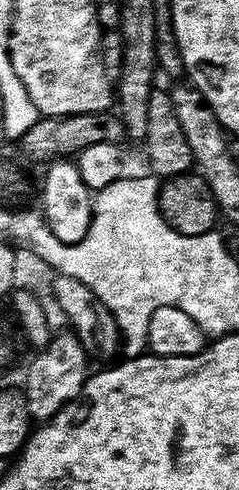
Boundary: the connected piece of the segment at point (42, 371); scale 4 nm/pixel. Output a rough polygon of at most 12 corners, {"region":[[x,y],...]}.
{"region":[[54,334],[29,363],[23,394],[45,422],[91,374],[76,334]]}

